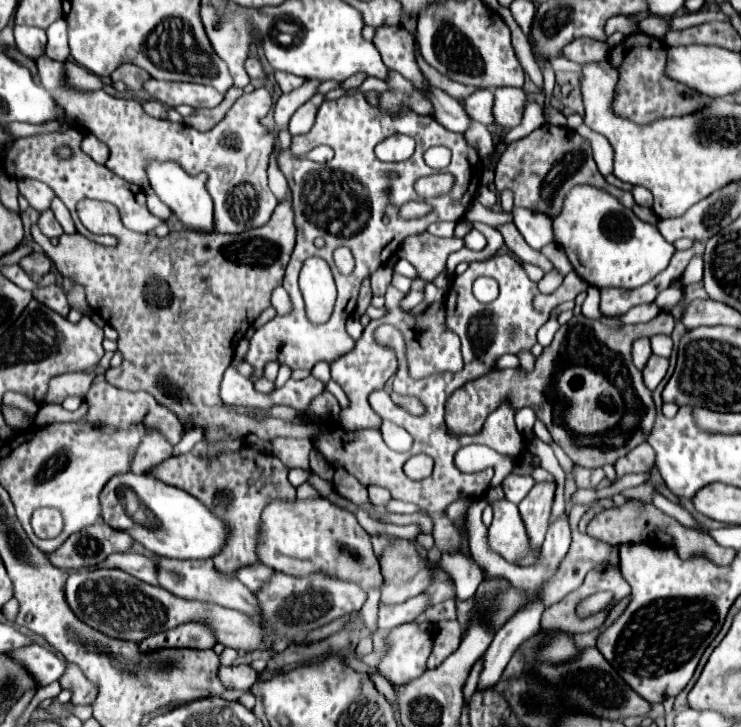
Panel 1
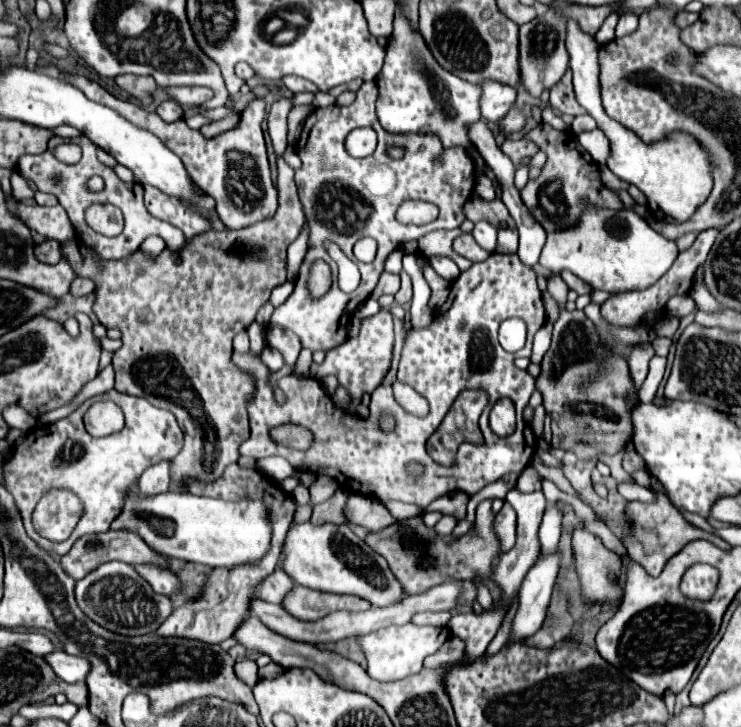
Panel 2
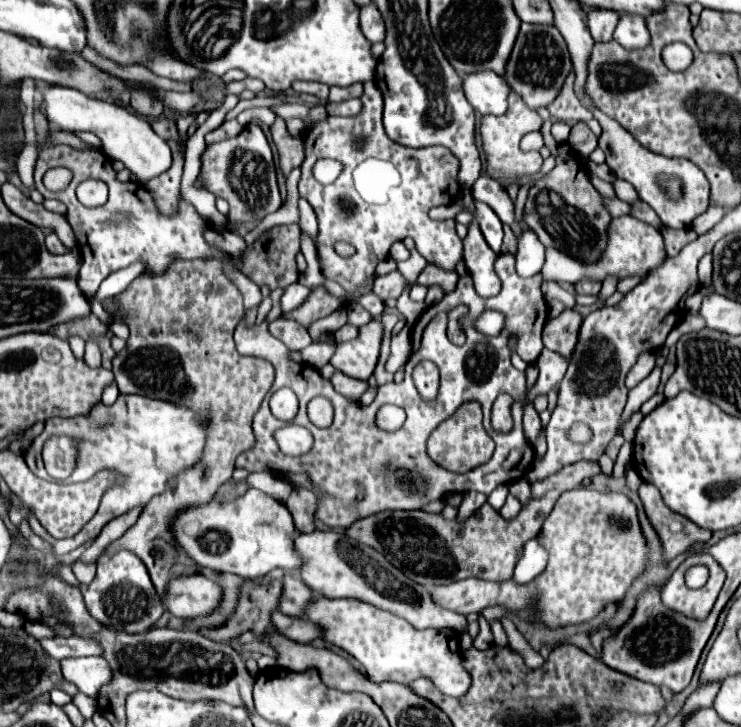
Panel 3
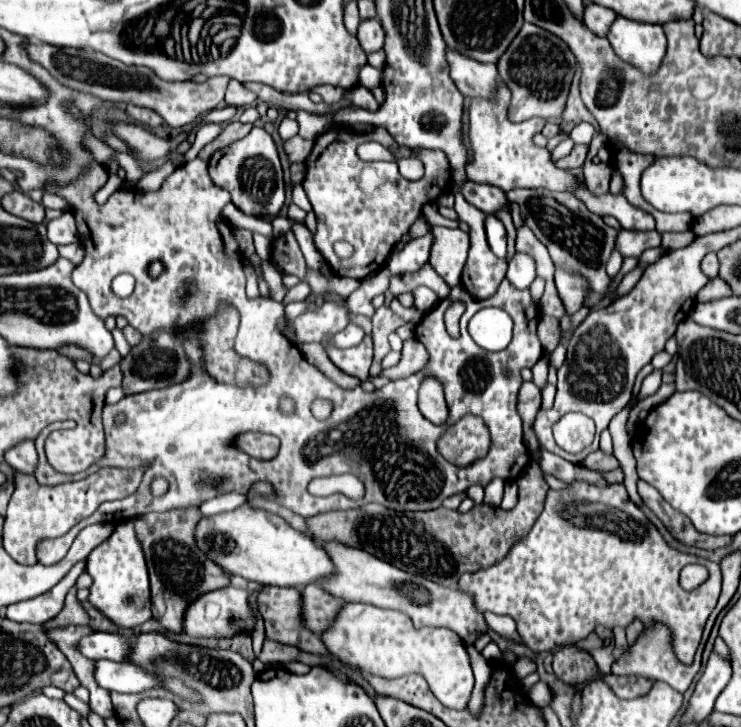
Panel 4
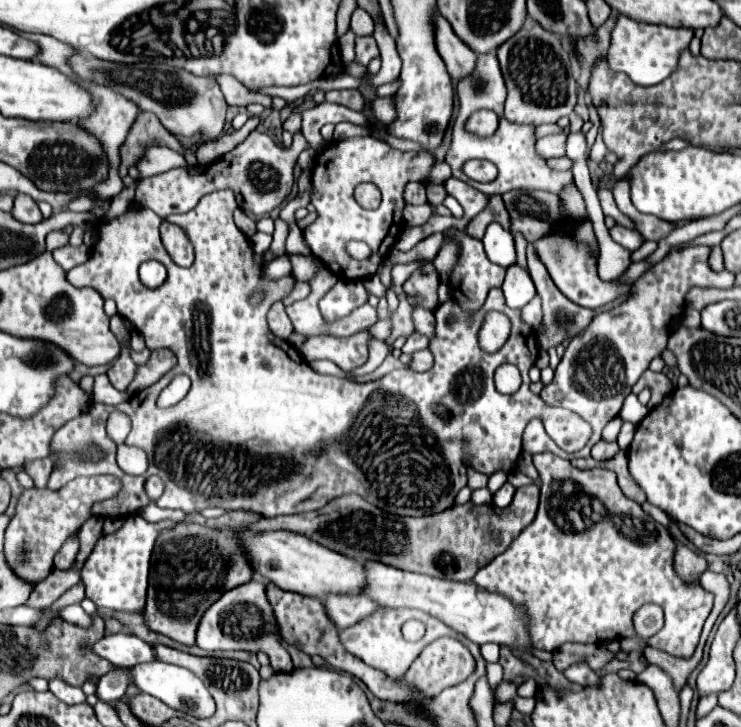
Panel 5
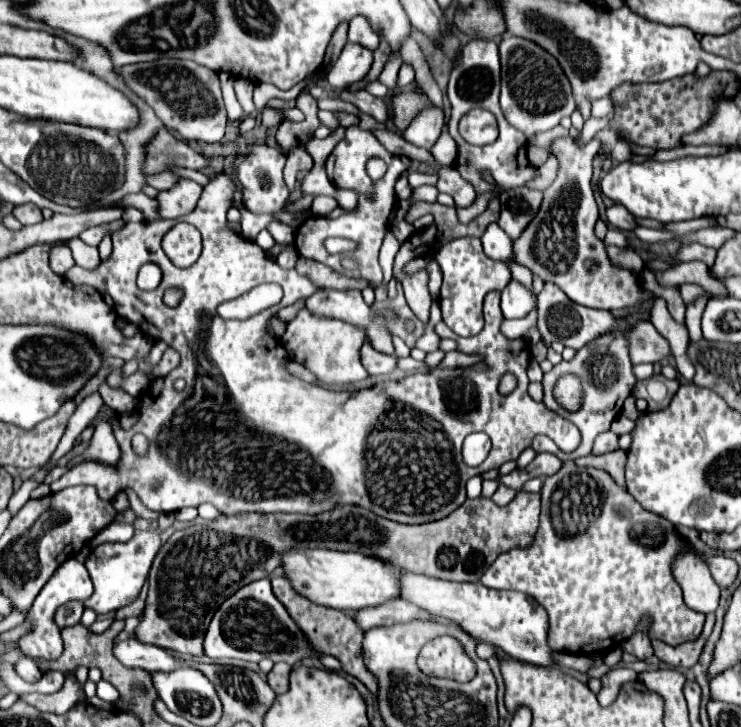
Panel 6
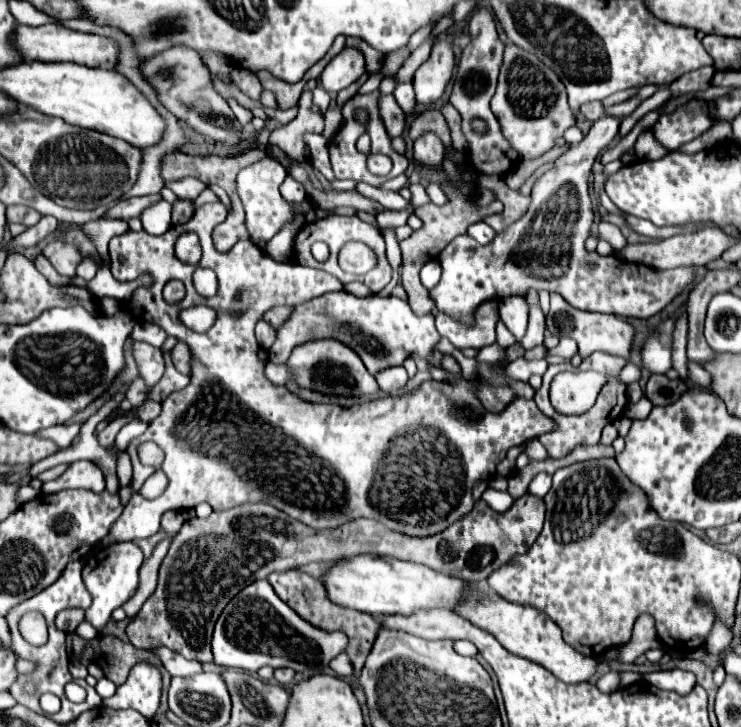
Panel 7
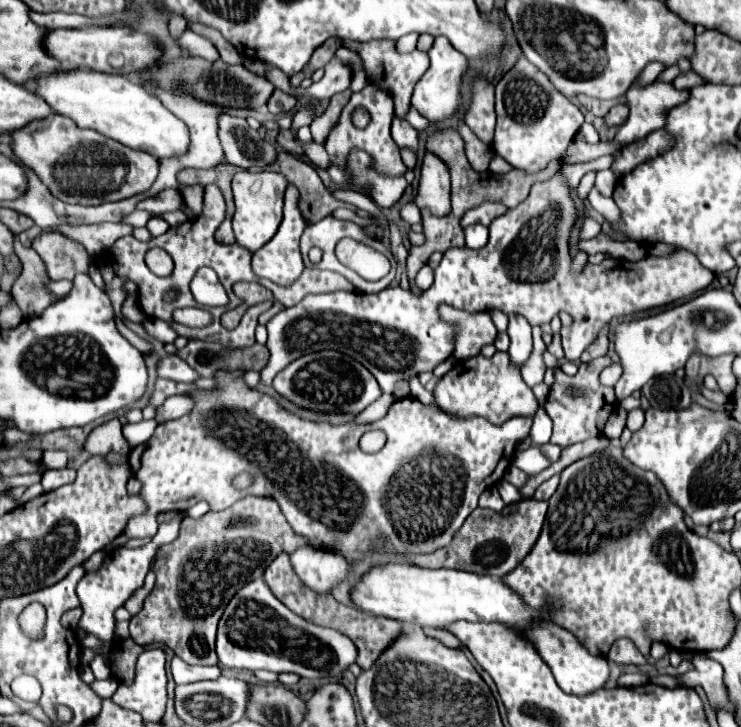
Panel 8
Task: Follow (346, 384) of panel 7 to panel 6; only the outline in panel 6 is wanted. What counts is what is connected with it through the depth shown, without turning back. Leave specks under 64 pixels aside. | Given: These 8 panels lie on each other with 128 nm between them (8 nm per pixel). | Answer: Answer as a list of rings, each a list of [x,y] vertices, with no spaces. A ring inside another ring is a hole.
[[[306,306],[296,314],[292,322],[288,322],[288,328],[282,336],[282,342],[288,354],[292,354],[292,360],[306,362],[308,370],[314,372],[322,384],[346,384],[368,378],[368,372],[364,372],[358,356],[360,344],[364,344],[364,340],[364,328],[346,324],[342,320],[316,316]]]

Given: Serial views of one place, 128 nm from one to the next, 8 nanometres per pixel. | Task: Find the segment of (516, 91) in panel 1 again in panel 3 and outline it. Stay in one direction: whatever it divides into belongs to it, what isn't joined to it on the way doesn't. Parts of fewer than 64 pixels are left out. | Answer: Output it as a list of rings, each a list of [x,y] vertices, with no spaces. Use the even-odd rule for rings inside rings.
[[[486,70],[464,76],[464,92],[472,108],[482,116],[500,116],[506,112],[506,98],[510,94],[510,88],[504,78],[494,72]]]

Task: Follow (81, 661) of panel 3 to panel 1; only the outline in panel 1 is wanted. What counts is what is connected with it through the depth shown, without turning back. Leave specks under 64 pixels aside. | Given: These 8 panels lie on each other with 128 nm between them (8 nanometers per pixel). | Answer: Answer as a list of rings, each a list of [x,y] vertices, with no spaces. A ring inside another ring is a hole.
[[[38,644],[16,648],[14,652],[4,652],[4,654],[18,660],[18,664],[22,664],[28,670],[28,674],[32,674],[38,688],[52,684],[66,670],[66,662],[62,658],[58,658],[56,654],[48,652],[46,648],[42,648]]]

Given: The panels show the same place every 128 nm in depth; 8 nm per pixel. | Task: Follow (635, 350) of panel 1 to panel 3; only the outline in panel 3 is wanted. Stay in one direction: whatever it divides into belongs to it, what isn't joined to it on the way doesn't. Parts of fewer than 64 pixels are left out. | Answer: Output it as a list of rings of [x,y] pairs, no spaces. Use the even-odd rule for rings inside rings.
[[[642,352],[638,362],[630,368],[628,376],[626,376],[626,388],[634,388],[638,382],[642,382],[650,372],[652,368],[656,366],[656,354],[654,352]],[[640,411],[634,412],[630,419],[622,427],[622,436],[625,441],[633,442],[640,422],[643,419],[643,414]]]

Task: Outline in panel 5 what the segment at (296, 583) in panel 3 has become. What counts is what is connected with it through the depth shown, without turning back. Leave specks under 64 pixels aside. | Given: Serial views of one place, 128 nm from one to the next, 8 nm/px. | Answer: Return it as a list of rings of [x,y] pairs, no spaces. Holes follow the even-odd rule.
[[[330,594],[330,596],[326,596],[326,600],[322,604],[324,604],[328,618],[334,622],[334,626],[338,630],[356,624],[356,620],[362,620],[364,616],[368,616],[368,612],[374,612],[376,608],[380,608],[380,606],[376,606],[376,602],[368,600],[362,594],[360,596]]]

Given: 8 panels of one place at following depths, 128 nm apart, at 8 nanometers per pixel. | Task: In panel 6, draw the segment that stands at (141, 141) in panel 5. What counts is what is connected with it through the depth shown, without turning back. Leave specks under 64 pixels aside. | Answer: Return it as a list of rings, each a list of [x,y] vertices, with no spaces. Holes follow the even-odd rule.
[[[160,128],[158,134],[146,144],[146,160],[142,170],[144,174],[158,174],[166,170],[168,162],[194,170],[202,170],[206,166],[206,158],[200,152],[174,138],[166,128]]]

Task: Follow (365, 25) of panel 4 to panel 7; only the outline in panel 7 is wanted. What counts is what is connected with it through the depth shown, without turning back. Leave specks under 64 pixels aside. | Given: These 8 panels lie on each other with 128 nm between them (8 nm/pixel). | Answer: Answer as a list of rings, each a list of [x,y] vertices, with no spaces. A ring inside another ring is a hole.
[[[344,48],[326,66],[326,70],[320,76],[324,90],[330,92],[330,94],[336,94],[342,88],[354,84],[366,72],[364,64],[366,64],[364,62],[364,54],[360,50],[356,50],[356,48]]]

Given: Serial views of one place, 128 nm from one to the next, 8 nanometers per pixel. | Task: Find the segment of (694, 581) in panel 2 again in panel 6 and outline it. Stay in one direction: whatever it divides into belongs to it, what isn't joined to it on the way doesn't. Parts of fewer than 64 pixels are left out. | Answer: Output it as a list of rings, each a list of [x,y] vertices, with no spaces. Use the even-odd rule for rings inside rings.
[[[566,460],[562,462],[562,468],[552,474],[552,476],[544,476],[544,484],[542,484],[542,512],[540,512],[540,526],[534,534],[534,540],[530,546],[526,548],[514,548],[510,552],[504,552],[496,558],[496,562],[484,572],[484,576],[480,578],[480,582],[488,588],[496,588],[496,590],[518,590],[518,592],[524,592],[526,596],[534,598],[548,614],[548,620],[550,620],[550,628],[548,628],[548,646],[556,652],[572,652],[572,654],[602,654],[606,652],[610,646],[626,640],[632,636],[632,632],[636,630],[636,624],[640,620],[640,616],[652,616],[652,626],[650,626],[650,638],[656,638],[660,642],[666,642],[670,646],[678,646],[678,644],[684,644],[684,642],[692,642],[696,640],[696,636],[700,636],[702,632],[702,626],[704,626],[704,614],[702,612],[696,612],[696,610],[690,610],[684,600],[682,600],[682,590],[680,586],[676,584],[674,576],[670,574],[670,562],[674,560],[674,556],[678,554],[678,550],[682,548],[678,536],[676,536],[676,530],[674,526],[664,520],[662,516],[656,516],[654,512],[648,512],[644,510],[622,486],[618,486],[612,476],[604,470],[598,470],[598,468],[580,468],[576,466],[572,460]]]

